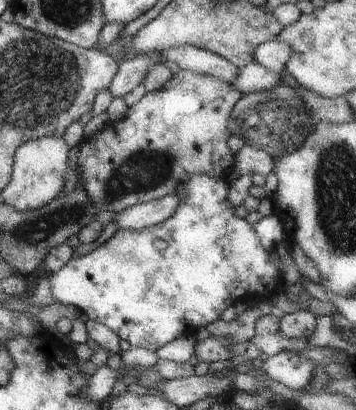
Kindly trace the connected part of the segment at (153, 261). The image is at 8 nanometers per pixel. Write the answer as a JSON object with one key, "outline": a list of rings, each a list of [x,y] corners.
{"outline":[[[189,174],[176,187],[177,194],[179,194],[179,206],[173,210],[169,218],[141,230],[117,229],[113,236],[95,250],[78,258],[71,257],[65,266],[53,271],[49,277],[49,290],[51,290],[53,300],[81,310],[83,314],[86,314],[88,320],[98,322],[105,328],[109,328],[119,340],[125,340],[130,347],[143,348],[154,352],[167,342],[181,336],[181,334],[193,334],[197,328],[203,328],[206,324],[219,319],[223,309],[235,302],[244,301],[250,304],[253,300],[265,300],[275,295],[280,290],[282,282],[280,262],[274,260],[274,254],[271,251],[262,249],[253,226],[235,215],[233,208],[230,207],[226,199],[227,185],[223,177],[217,176],[215,178],[215,176],[205,176],[205,174]]]}

